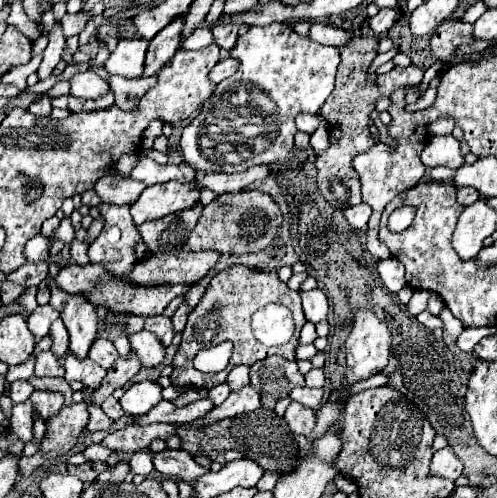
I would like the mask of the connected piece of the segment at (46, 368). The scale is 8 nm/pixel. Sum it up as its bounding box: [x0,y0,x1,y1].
[36,351,64,377]

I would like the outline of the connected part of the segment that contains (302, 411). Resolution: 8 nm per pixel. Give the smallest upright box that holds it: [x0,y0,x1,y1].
[284,401,314,435]

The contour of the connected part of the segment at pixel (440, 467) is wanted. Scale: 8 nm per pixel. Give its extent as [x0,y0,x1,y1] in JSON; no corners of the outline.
[430,447,464,481]

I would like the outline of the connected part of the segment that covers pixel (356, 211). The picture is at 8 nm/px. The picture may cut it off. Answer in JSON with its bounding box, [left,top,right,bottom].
[344,203,372,229]

